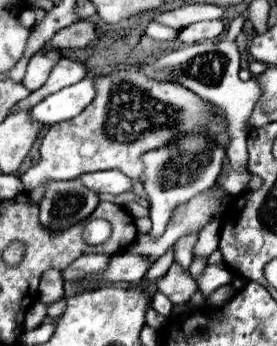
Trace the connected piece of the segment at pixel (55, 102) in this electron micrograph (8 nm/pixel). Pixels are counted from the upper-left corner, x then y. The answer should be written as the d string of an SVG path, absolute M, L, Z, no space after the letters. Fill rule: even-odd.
M90 73L76 85L64 87L58 93L46 97L30 111L30 119L34 123L40 123L42 127L50 127L76 117L94 99L94 77L96 75Z

